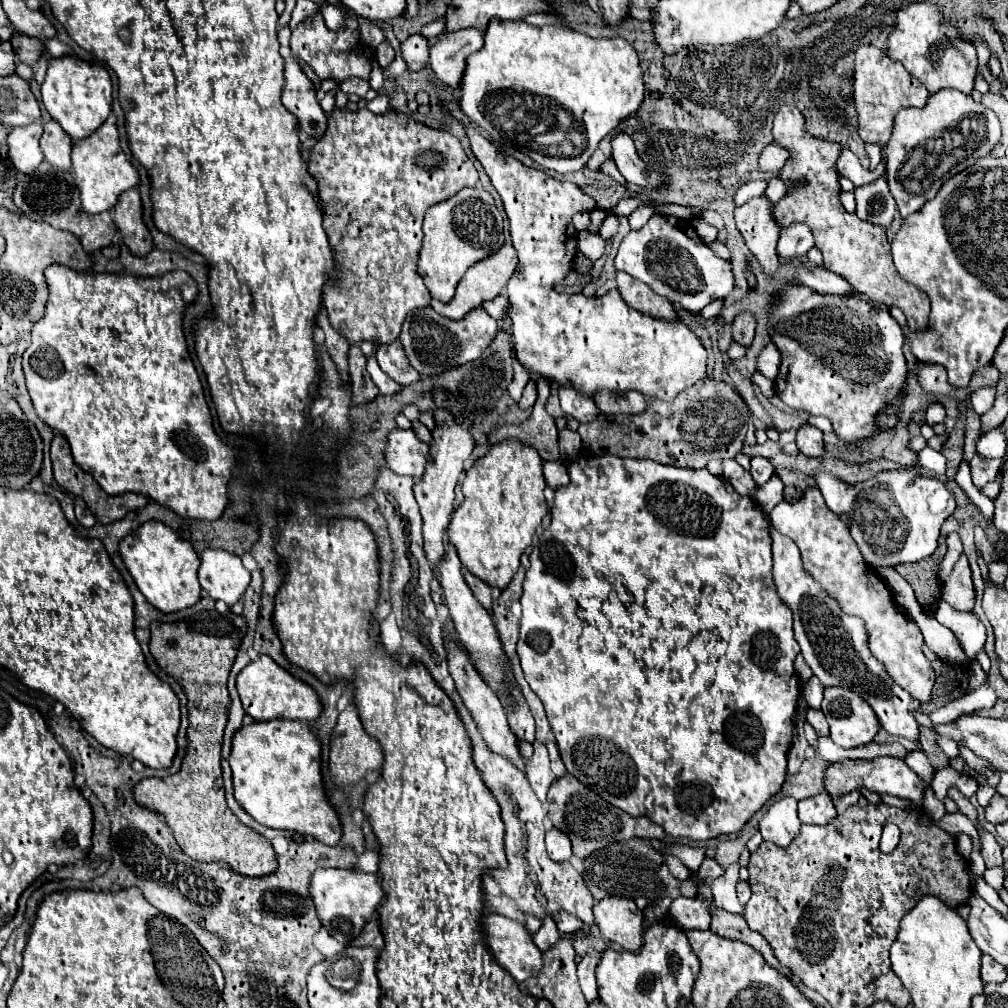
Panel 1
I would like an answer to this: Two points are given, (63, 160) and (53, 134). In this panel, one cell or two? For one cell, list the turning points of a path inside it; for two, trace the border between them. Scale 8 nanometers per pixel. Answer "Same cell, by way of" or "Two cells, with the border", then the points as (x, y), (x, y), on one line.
Same cell, by way of (61, 147)

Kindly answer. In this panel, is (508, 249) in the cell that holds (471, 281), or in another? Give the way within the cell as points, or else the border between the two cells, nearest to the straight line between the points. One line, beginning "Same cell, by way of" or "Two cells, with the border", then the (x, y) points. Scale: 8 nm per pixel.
Same cell, by way of (489, 267)

